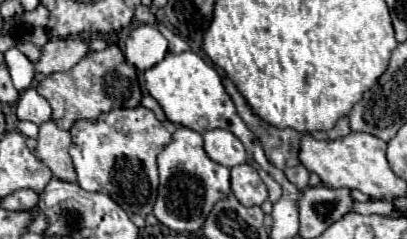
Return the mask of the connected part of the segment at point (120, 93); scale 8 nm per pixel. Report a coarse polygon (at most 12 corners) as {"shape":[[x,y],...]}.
{"shape":[[116,44],[36,86],[70,130],[142,98]]}

